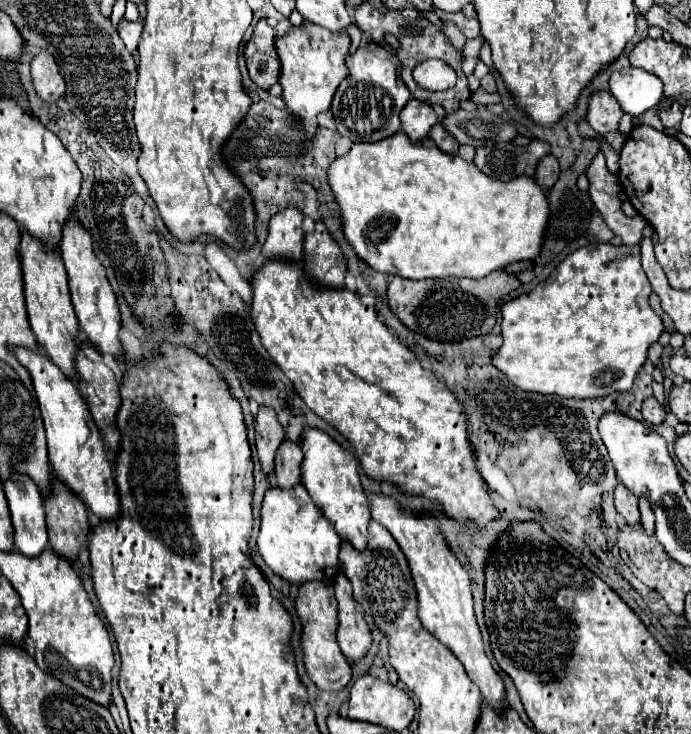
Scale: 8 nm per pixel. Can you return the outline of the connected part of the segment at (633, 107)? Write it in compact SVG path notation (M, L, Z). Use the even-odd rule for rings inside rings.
M623 68L611 74L609 90L621 104L623 112L639 116L641 112L653 108L663 96L663 82L643 70Z

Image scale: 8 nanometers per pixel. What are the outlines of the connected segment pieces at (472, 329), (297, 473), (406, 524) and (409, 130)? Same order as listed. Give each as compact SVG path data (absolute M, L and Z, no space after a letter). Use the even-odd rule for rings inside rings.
M495 270L481 280L471 278L439 278L439 280L407 280L393 278L387 288L391 312L413 332L437 342L455 342L463 338L483 336L495 324L497 304L503 296L517 290L521 282L515 274Z
M285 440L279 448L279 456L275 462L275 480L279 488L295 488L301 482L301 462L303 452L299 444L293 444L291 440Z
M371 496L369 502L371 502L373 520L383 524L391 532L391 536L395 538L395 542L399 544L399 548L403 550L409 562L409 570L417 590L417 602L419 602L417 616L421 624L455 654L455 658L465 666L467 676L479 686L485 702L493 706L497 714L501 714L503 708L507 706L505 682L501 674L491 666L491 660L485 654L481 630L473 612L469 576L459 564L459 560L453 556L453 552L447 548L447 544L443 542L437 530L437 520L429 516L417 518L409 512L403 512L399 510L397 502L389 496Z
M411 98L403 112L401 112L401 130L407 134L411 142L419 142L427 138L429 130L437 124L437 114L427 102L419 102L417 98Z

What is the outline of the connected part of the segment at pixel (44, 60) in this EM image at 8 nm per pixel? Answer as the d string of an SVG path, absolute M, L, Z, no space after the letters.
M41 52L37 58L31 60L31 76L37 96L43 102L53 104L65 94L65 80L59 74L59 68L55 60L51 60L49 52Z

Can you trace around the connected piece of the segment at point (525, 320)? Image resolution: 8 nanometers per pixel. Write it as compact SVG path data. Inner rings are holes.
M589 244L585 248L575 250L571 256L567 256L551 274L545 282L537 284L529 294L523 294L515 300L509 300L507 304L501 306L503 322L501 322L501 336L503 336L503 346L493 354L491 364L501 370L507 380L517 386L519 390L525 392L537 392L537 394L555 394L561 398L601 398L609 396L615 392L629 392L633 386L633 380L647 360L647 348L659 340L659 334L663 332L663 322L661 318L651 310L649 306L649 294L651 294L651 284L641 268L641 252L639 246L611 246L611 244Z

